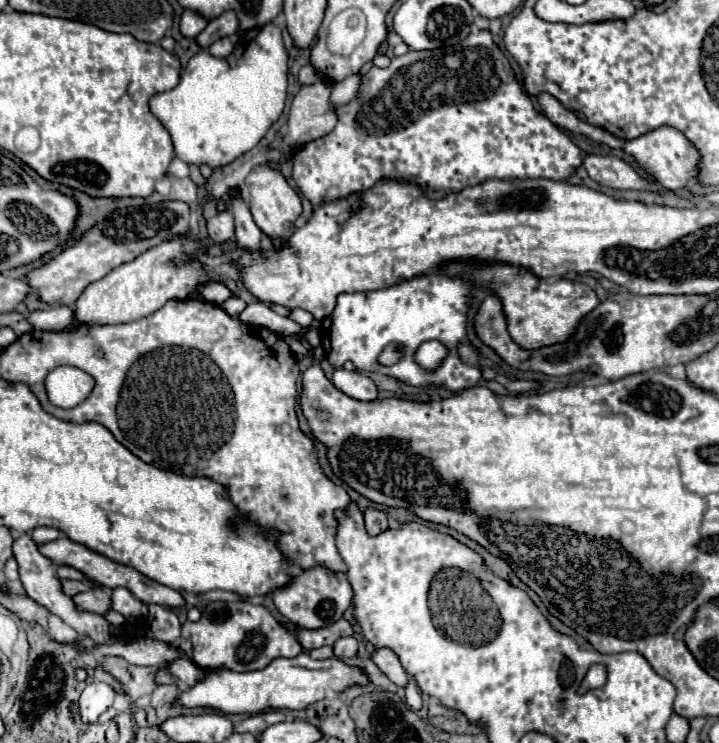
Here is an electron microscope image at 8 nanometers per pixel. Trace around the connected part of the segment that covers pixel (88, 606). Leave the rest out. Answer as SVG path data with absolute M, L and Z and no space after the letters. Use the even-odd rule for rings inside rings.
M94 588L94 590L82 592L82 594L74 596L74 602L78 604L78 610L96 612L102 616L112 608L112 598L110 598L108 588Z

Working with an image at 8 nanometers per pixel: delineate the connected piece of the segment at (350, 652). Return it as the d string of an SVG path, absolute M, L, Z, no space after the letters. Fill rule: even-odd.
M348 636L348 638L340 638L336 644L334 644L334 654L338 658L354 658L358 652L358 640Z

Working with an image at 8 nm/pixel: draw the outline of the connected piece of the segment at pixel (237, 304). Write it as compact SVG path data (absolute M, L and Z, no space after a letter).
M232 296L224 304L220 304L220 308L224 308L230 316L236 316L236 314L240 314L240 310L244 306L248 306L248 300L250 300L250 296L236 296L236 298Z

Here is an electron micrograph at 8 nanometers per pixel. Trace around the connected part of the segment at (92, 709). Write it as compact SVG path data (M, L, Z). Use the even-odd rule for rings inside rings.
M90 682L80 694L80 716L82 722L94 724L102 712L106 712L116 698L116 690L106 682Z

